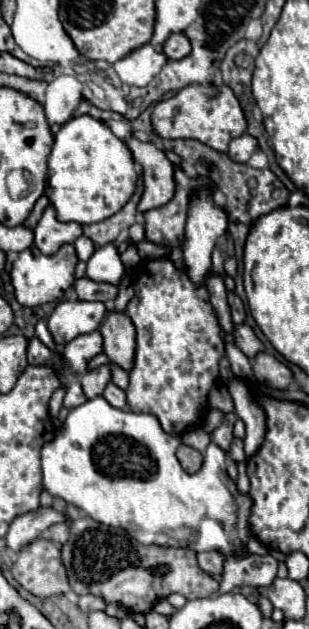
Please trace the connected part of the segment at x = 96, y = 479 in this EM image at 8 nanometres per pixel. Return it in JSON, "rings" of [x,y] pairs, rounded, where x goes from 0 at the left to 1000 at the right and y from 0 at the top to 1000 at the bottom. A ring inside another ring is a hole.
{"rings":[[[304,631],[259,647],[227,650],[201,682],[149,704],[129,717],[136,771],[168,790],[194,790],[214,800],[265,809],[304,828],[343,838],[388,838],[434,857],[472,866],[511,870],[602,870],[628,879],[647,876],[712,876],[725,882],[725,936],[777,933],[867,933],[893,921],[900,892],[880,882],[816,882],[796,876],[796,860],[816,844],[783,838],[783,851],[764,847],[770,809],[783,803],[783,835],[803,831],[816,793],[770,781],[764,768],[731,752],[731,720],[693,707],[693,727],[673,723],[680,736],[654,749],[615,755],[602,752],[576,730],[576,695],[524,685],[511,663],[479,657],[434,657],[375,650],[343,641],[337,631]]]}

